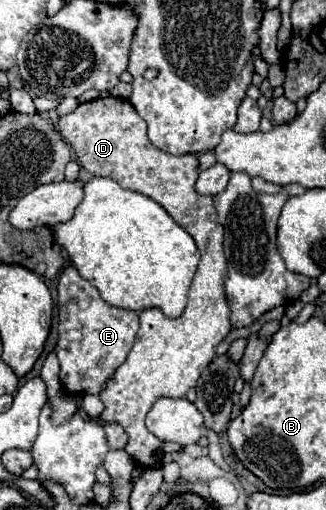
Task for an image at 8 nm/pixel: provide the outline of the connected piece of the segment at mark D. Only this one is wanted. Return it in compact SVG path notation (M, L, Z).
M101 97L81 103L73 113L59 119L63 139L75 149L77 161L97 177L109 177L123 189L143 193L157 201L197 243L201 261L189 289L189 303L181 317L167 319L159 309L145 309L139 313L141 327L137 331L133 349L127 361L115 369L99 393L105 409L97 417L99 423L119 423L129 441L123 447L139 467L159 467L165 455L163 441L159 441L147 427L145 417L159 397L179 399L195 387L201 371L213 361L215 347L231 331L229 305L225 301L223 277L227 273L223 253L223 227L217 221L213 197L195 193L197 157L169 155L157 149L147 137L147 125L137 115L135 107L123 97Z

